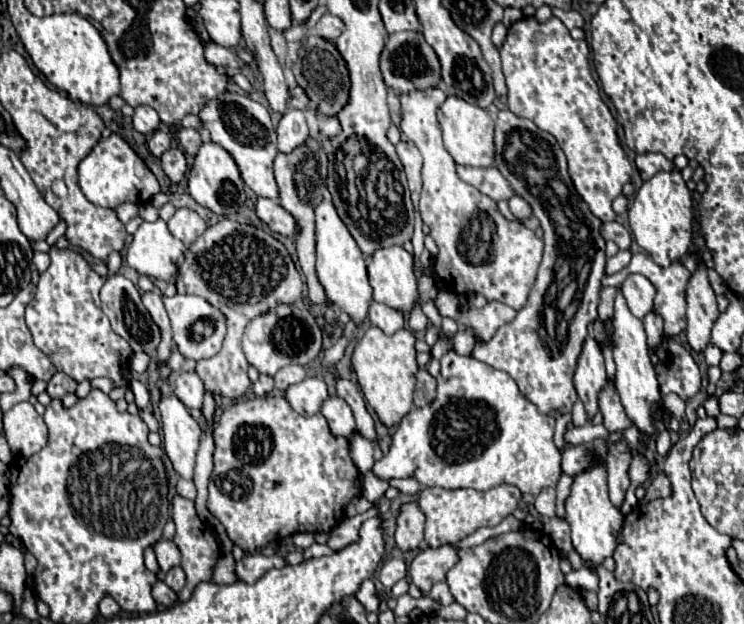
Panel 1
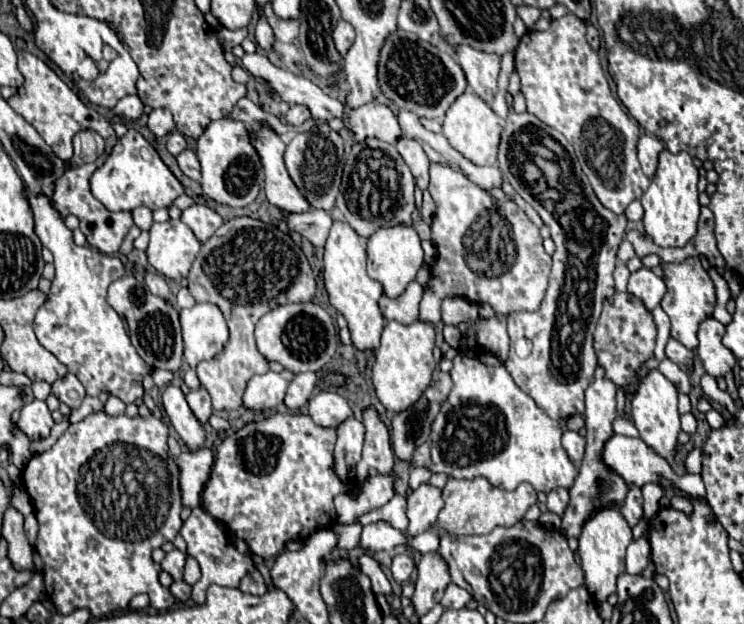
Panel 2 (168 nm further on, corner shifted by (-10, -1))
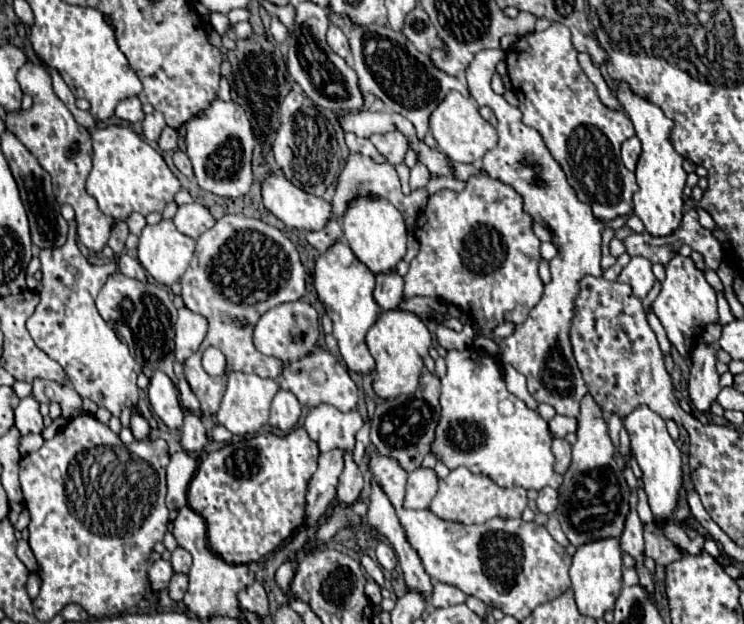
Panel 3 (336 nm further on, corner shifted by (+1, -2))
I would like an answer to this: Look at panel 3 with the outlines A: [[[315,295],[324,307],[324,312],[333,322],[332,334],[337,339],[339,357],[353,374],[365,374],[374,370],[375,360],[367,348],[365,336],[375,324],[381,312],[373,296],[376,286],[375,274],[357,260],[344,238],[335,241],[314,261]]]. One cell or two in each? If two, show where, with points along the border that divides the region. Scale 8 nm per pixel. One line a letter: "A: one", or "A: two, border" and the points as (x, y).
A: one

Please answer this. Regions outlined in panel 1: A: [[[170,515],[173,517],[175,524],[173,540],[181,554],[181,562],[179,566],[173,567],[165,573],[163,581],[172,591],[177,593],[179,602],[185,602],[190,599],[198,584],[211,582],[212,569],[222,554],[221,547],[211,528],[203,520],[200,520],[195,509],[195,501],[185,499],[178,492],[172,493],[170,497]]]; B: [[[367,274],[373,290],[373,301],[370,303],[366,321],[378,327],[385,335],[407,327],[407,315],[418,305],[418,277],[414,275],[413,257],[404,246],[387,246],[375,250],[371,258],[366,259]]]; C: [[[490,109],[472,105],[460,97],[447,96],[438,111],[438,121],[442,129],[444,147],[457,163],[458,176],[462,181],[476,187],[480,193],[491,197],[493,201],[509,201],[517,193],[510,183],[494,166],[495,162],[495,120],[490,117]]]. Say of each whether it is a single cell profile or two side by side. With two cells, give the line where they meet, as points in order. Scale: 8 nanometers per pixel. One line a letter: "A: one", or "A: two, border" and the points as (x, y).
A: two, border (178, 566), (185, 575), (185, 582), (177, 594)
B: two, border (373, 300), (384, 302), (406, 315)
C: two, border (457, 165), (475, 166), (493, 166)

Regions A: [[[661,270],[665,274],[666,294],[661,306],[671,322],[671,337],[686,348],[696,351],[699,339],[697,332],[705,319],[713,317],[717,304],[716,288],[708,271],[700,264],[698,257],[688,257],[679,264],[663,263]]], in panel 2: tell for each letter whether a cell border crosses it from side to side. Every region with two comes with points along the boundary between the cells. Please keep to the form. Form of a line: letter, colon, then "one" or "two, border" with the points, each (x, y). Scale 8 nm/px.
A: one

